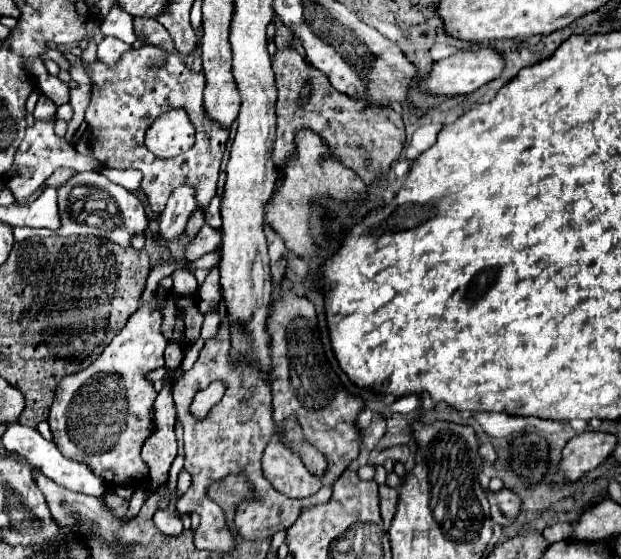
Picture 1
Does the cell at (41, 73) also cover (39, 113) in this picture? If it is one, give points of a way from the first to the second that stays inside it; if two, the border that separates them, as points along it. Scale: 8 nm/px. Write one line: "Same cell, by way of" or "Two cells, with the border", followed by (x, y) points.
Two cells, with the border (42, 94), (52, 99), (52, 101), (54, 101), (54, 103), (57, 106)

